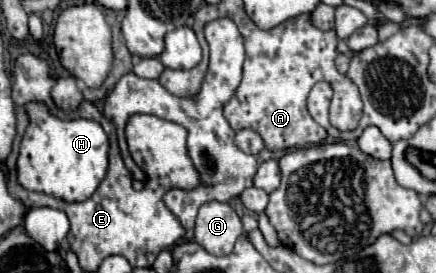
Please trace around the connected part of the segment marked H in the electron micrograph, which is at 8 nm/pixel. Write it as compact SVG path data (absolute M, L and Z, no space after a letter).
M49 110L29 112L29 126L19 152L19 184L27 190L39 190L67 202L87 200L107 174L109 140L103 128L93 120L63 122L49 114Z

